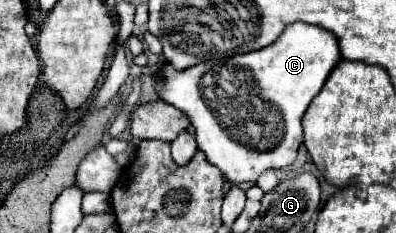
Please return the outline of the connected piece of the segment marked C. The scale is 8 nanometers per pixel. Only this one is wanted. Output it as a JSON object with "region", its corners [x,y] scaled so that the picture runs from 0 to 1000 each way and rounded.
{"region":[[[745,94],[730,103],[684,197],[644,223],[578,240],[568,258],[508,266],[462,309],[447,309],[432,275],[417,275],[391,318],[391,386],[412,438],[452,464],[482,515],[497,627],[518,652],[523,687],[588,790],[624,790],[649,781],[654,747],[674,721],[699,730],[745,695],[750,644],[765,618],[765,489],[861,258],[861,206],[841,137],[790,103]]]}

